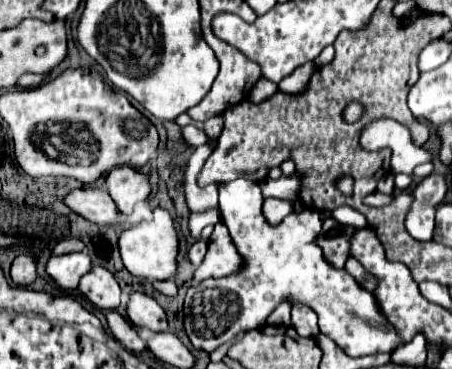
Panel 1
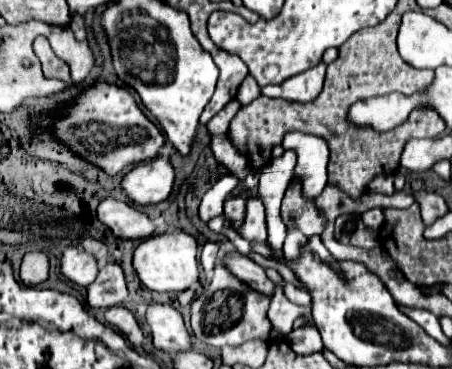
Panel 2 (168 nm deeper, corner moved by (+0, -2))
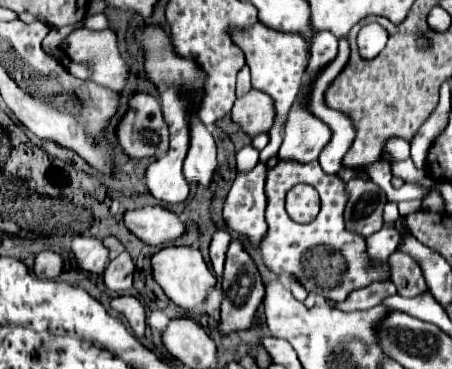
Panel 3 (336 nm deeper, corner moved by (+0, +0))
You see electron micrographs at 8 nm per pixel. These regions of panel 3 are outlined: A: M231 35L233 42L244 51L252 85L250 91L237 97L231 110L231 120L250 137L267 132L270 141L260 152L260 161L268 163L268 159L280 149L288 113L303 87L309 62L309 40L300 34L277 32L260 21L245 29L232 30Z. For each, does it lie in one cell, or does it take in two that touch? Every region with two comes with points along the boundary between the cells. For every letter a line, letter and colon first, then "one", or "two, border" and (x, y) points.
A: two, border (252, 89), (259, 89), (272, 99), (274, 120), (267, 132)

